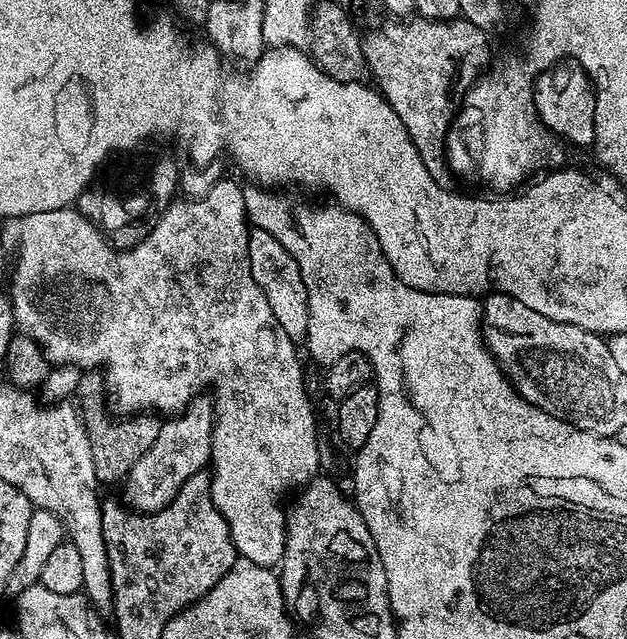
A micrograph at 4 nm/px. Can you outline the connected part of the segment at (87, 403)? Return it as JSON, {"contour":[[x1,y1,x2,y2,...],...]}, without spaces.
{"contour":[[90,369,82,374,73,398,76,400,84,429,88,433,88,441,92,445,92,465,96,465,96,477,99,484,114,483,117,479,118,482,125,480,132,465,136,465,136,461,140,461,140,457,144,457,144,453,152,449,156,436,160,434,163,420,154,413,115,417,108,406,104,376,98,369]]}

